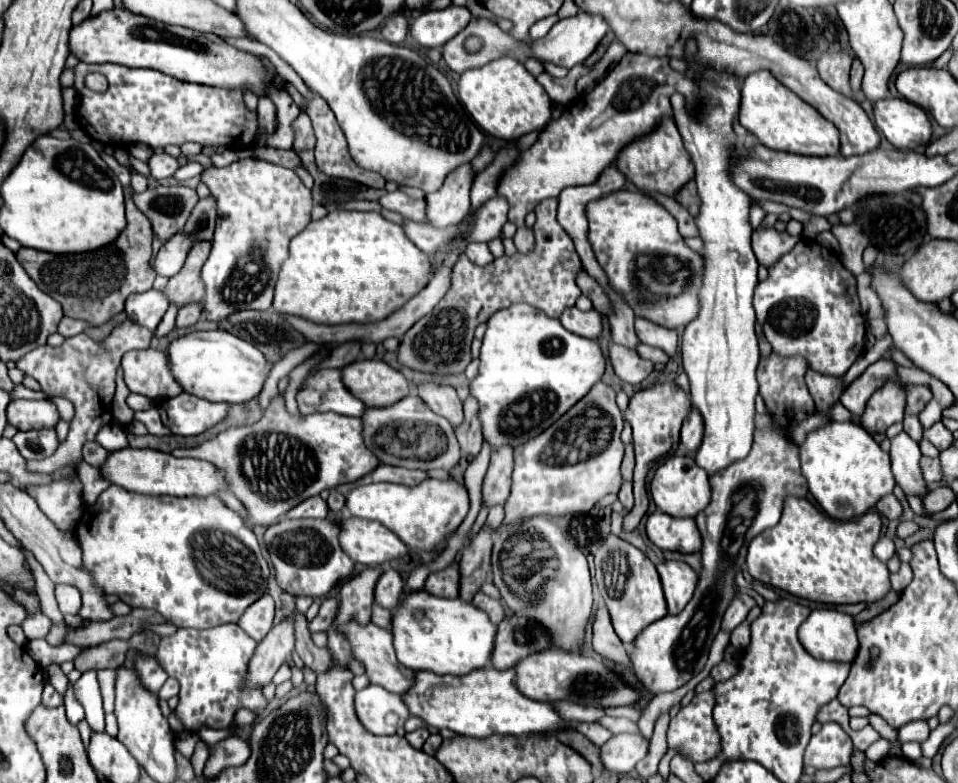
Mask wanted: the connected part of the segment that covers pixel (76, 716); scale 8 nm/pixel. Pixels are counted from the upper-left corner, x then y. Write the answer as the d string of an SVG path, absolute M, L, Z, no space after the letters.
M69 683L69 689L67 689L67 695L65 695L65 709L67 709L67 719L69 723L77 725L79 721L85 719L85 711L83 707L77 703L77 699L73 697L73 689L71 689L71 683Z

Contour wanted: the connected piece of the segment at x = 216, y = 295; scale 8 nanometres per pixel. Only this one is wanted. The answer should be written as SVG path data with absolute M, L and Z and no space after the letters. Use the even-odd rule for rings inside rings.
M239 159L223 169L205 169L201 181L217 199L213 247L201 269L201 281L205 285L201 319L219 323L241 309L269 309L279 267L287 259L289 241L311 223L311 191L295 171L263 159ZM255 249L263 251L263 263L269 269L265 275L247 275L237 269L239 259L249 257Z

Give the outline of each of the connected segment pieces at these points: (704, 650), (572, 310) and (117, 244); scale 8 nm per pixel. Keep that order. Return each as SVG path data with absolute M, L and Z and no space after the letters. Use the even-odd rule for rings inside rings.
M771 429L755 431L753 449L747 459L719 471L709 481L711 503L695 517L703 539L701 571L695 595L681 613L665 615L645 627L639 633L639 639L635 639L635 647L629 655L639 681L655 695L683 687L705 667L709 647L721 629L723 613L737 597L735 577L743 571L751 539L779 521L783 499L787 495L807 495L807 481L799 471L799 457L793 441Z
M569 307L563 311L559 321L567 331L587 339L597 339L601 333L601 315L595 309L579 311L577 307Z
M125 187L125 209L127 227L119 233L115 241L107 247L99 247L87 253L47 253L39 249L21 247L17 259L37 287L61 303L67 317L85 319L93 325L107 323L113 315L121 313L125 299L131 293L149 291L155 281L155 271L151 269L151 241L153 231L149 219L133 203L133 187Z

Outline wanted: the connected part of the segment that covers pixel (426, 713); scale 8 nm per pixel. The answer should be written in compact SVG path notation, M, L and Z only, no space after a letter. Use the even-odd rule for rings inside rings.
M495 667L471 671L471 675L453 677L453 675L431 675L427 671L415 673L417 683L411 691L403 695L405 705L411 715L425 719L431 727L447 727L459 735L473 739L487 739L491 735L557 735L565 729L575 729L573 723L565 721L553 703L535 701L519 693L515 683L515 671L499 671ZM433 689L433 697L427 699L425 691Z

